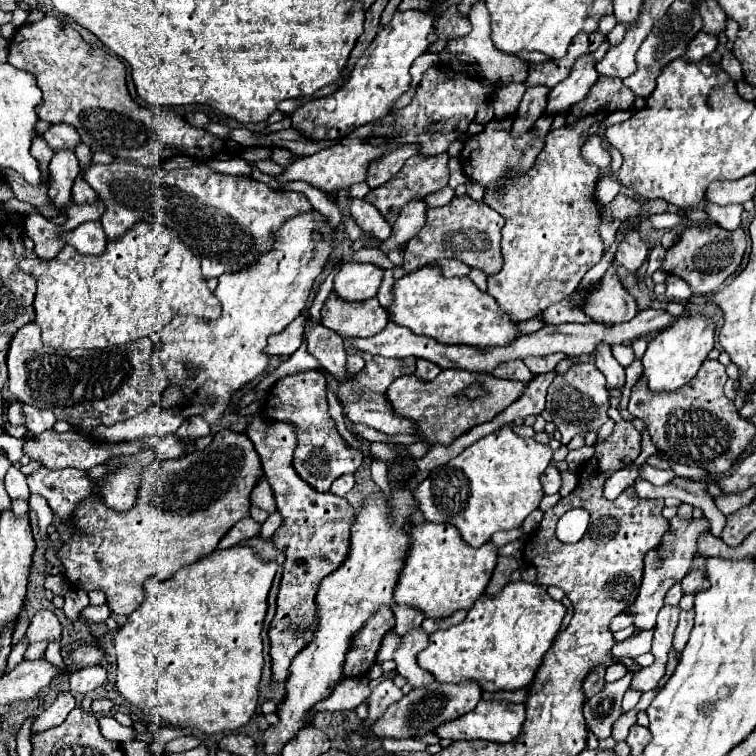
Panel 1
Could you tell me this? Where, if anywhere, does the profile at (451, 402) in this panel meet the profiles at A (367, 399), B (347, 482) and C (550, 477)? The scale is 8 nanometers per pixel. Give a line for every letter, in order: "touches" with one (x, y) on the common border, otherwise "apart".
A: touches (392, 405)
B: apart
C: apart

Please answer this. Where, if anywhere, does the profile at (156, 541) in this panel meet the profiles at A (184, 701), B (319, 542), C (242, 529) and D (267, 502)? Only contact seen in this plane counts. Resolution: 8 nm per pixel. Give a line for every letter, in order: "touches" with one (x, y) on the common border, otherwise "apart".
A: touches (168, 579)
B: touches (256, 451)
C: touches (229, 529)
D: touches (253, 489)

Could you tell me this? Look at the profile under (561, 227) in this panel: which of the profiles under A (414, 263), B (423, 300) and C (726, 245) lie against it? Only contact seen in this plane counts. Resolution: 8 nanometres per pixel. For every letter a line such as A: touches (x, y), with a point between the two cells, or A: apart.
A: touches (500, 234)
B: touches (500, 307)
C: apart

